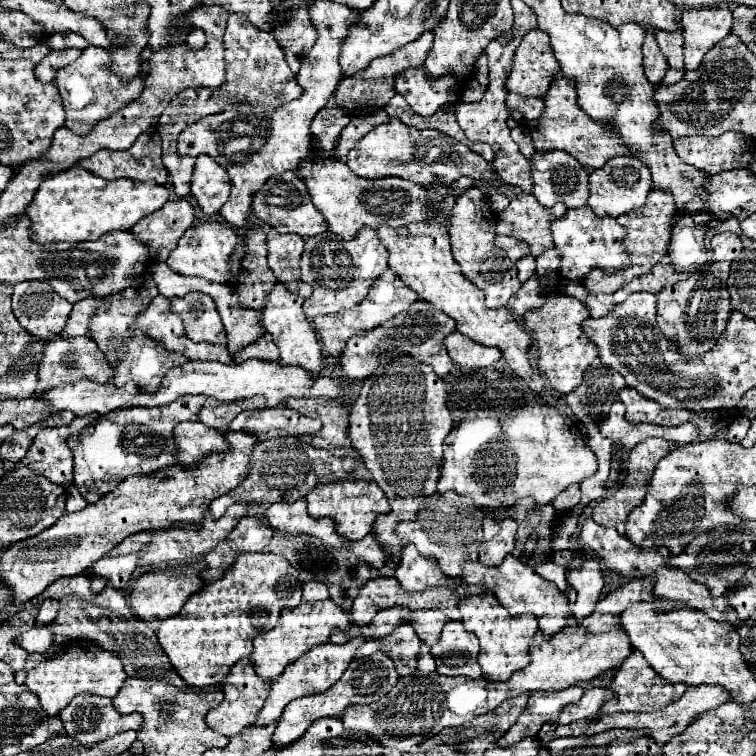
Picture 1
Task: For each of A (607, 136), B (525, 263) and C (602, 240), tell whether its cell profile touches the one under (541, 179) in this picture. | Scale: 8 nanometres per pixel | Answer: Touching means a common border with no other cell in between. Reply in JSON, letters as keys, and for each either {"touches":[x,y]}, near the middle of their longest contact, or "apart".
{"A":{"touches":[567,153]},"B":"apart","C":{"touches":[578,208]}}

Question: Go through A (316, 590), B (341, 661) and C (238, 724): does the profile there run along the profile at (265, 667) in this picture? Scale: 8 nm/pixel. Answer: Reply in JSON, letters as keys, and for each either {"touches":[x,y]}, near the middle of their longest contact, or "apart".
{"A":{"touches":[315,601]},"B":{"touches":[299,657]},"C":{"touches":[257,673]}}

